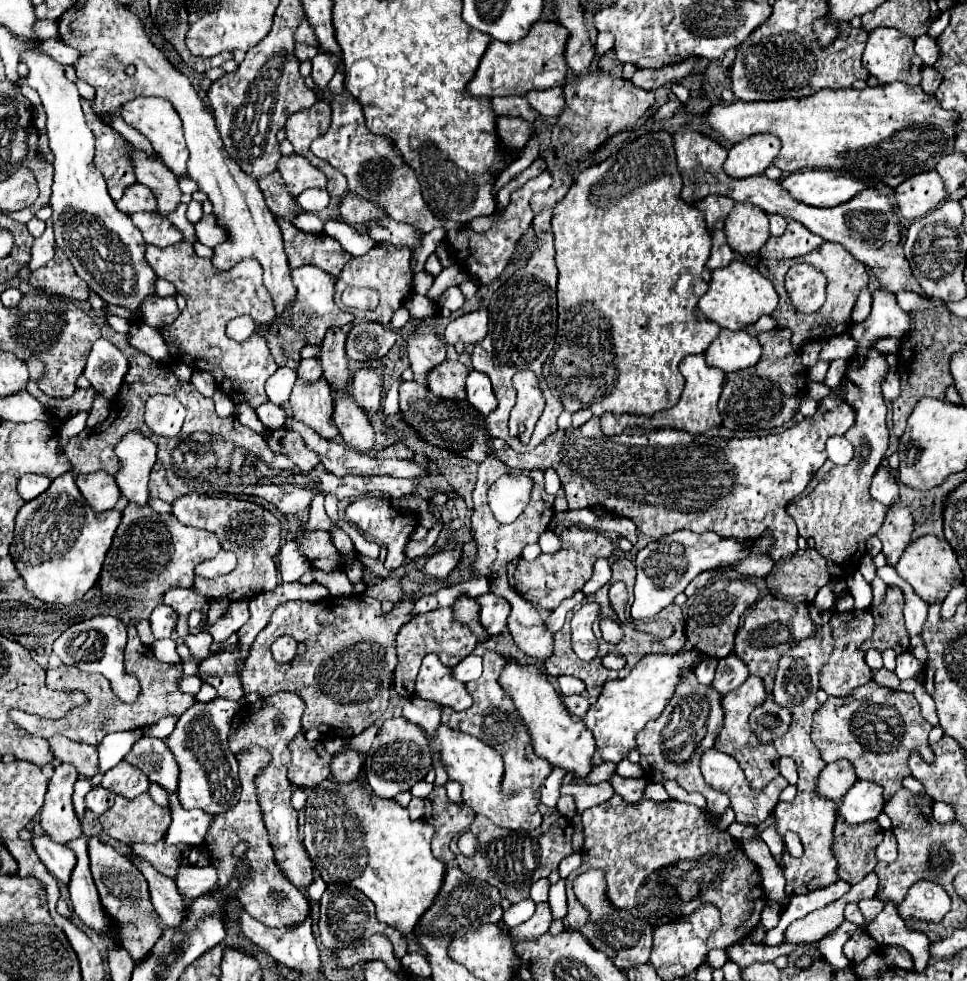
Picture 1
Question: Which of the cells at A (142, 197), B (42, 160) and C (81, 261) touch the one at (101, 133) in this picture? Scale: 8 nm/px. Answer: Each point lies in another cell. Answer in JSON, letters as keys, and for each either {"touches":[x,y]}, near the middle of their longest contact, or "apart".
{"A":{"touches":[123,190]},"B":"apart","C":{"touches":[94,152]}}

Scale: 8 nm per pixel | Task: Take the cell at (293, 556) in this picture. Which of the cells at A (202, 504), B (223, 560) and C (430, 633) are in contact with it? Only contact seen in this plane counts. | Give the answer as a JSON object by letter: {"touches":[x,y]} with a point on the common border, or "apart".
{"A":{"touches":[277,562]},"B":"apart","C":"apart"}

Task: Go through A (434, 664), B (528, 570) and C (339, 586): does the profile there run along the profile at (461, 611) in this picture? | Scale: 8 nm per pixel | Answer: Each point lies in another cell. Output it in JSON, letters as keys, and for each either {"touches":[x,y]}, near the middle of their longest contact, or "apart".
{"A":"apart","B":"apart","C":"apart"}

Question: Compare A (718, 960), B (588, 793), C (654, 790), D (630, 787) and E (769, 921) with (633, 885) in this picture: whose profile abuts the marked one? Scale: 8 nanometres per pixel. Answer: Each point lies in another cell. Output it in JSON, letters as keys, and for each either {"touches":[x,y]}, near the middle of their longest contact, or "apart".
{"A":{"touches":[716,947]},"B":{"touches":[597,804]},"C":{"touches":[655,800]},"D":{"touches":[626,800]},"E":{"touches":[762,910]}}

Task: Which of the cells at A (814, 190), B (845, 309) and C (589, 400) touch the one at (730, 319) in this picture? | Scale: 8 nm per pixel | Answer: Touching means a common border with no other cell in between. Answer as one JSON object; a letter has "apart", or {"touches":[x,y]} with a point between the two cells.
{"A":"apart","B":{"touches":[776,306]},"C":{"touches":[703,314]}}

